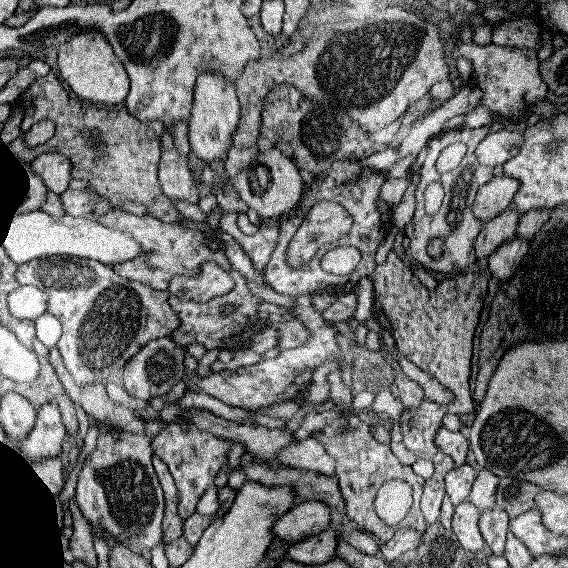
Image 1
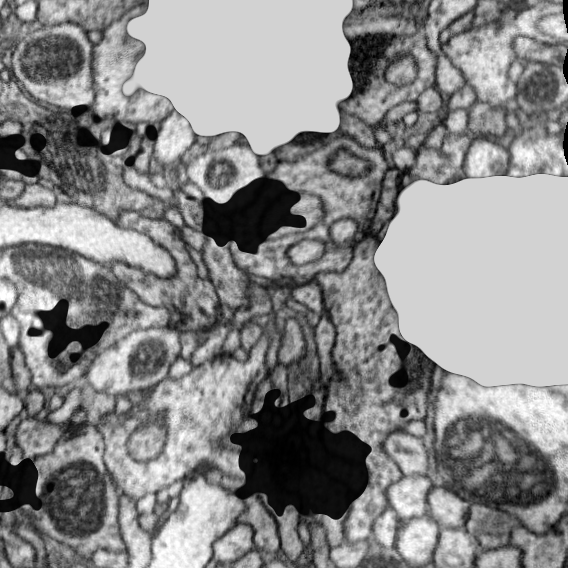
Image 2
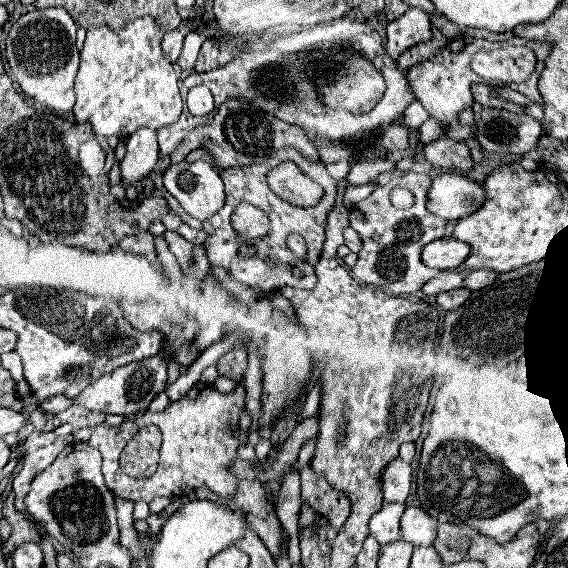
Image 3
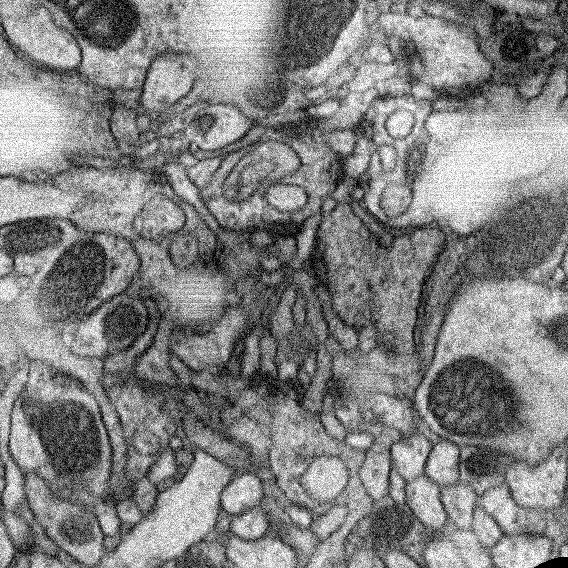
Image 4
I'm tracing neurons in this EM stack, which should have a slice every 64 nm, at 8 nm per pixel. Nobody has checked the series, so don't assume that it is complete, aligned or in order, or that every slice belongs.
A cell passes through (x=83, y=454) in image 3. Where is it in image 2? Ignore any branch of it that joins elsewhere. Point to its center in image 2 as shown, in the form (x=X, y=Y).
(x=66, y=495)

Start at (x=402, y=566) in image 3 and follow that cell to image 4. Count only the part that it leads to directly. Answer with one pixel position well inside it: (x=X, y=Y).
(x=424, y=498)

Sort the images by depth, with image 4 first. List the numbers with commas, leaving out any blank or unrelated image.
4, 1, 2, 3

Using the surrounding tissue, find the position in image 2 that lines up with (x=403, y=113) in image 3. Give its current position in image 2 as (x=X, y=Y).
(x=444, y=81)

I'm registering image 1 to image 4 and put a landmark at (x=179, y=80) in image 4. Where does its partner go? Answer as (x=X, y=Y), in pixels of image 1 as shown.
(x=227, y=101)

